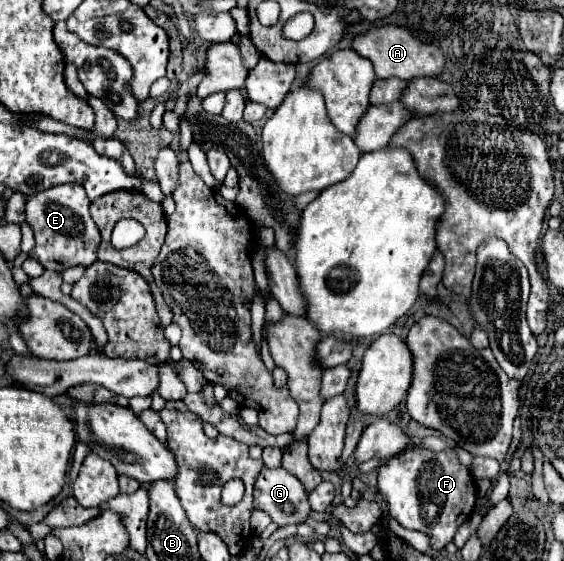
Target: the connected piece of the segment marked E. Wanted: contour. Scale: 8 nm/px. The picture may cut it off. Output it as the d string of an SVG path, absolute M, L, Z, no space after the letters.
M80 184L52 186L28 198L26 220L36 236L32 258L36 258L46 270L64 272L70 266L90 266L96 262L100 232L88 212L88 206L90 200Z

